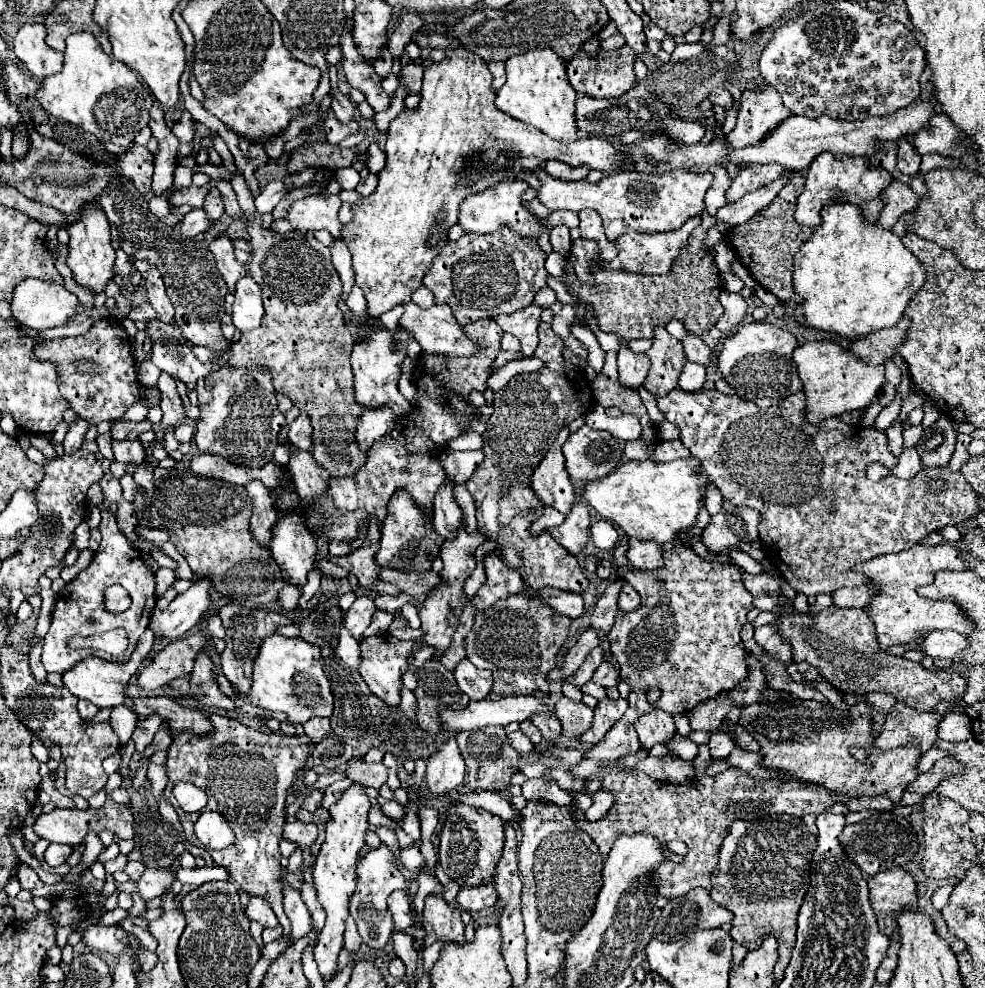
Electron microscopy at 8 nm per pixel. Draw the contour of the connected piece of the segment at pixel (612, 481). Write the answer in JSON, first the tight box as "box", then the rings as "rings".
{"box":[584,458,712,544],"rings":[[[698,458],[672,462],[630,460],[606,478],[588,482],[584,488],[584,498],[600,516],[620,526],[626,536],[664,544],[672,542],[680,530],[688,530],[696,524],[702,500],[706,498],[710,486],[712,484],[702,472]]]}

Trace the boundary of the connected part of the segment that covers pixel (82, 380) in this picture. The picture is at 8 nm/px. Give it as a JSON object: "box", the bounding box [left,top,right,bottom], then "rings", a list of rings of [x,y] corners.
{"box":[34,320,140,424],"rings":[[[100,320],[100,324],[92,326],[86,334],[76,338],[40,342],[34,354],[36,358],[50,360],[58,366],[60,394],[88,424],[118,420],[140,398],[140,384],[136,382],[136,368],[126,332],[110,320]]]}

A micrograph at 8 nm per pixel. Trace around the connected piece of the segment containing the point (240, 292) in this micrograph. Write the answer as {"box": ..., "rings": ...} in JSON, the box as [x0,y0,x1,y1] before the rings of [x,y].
{"box":[232,276,264,332],"rings":[[[244,276],[236,284],[232,322],[240,332],[244,332],[244,328],[258,328],[262,318],[264,306],[260,298],[260,286],[250,276]]]}

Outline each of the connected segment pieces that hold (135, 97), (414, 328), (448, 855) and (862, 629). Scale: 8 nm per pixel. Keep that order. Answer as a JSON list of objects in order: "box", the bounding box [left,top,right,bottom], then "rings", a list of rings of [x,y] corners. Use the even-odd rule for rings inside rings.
[{"box":[38,32,154,146],"rings":[[[90,32],[70,34],[66,38],[64,68],[60,74],[48,76],[42,82],[38,100],[52,116],[118,146],[128,146],[134,142],[134,136],[148,126],[150,108],[154,104],[154,96],[140,76],[112,54],[106,54]]]},{"box":[398,302,478,356],"rings":[[[414,302],[404,304],[404,314],[398,322],[402,328],[410,330],[414,334],[414,338],[418,340],[418,344],[422,346],[424,352],[430,354],[446,354],[446,356],[470,356],[470,354],[478,354],[478,346],[466,336],[464,326],[460,326],[450,310],[450,306],[432,306],[428,310],[420,308]]]},{"box":[438,802,504,886],"rings":[[[454,802],[446,810],[444,828],[440,834],[438,856],[440,856],[440,864],[444,872],[458,884],[478,886],[482,882],[492,882],[494,866],[498,864],[502,846],[504,846],[504,830],[502,830],[500,816],[474,808],[474,806],[466,806],[462,802]]]},{"box":[744,572,966,712],"rings":[[[778,572],[770,574],[758,574],[750,576],[744,574],[744,586],[754,596],[754,606],[758,610],[770,610],[780,614],[778,628],[782,630],[782,636],[792,646],[792,658],[794,662],[806,660],[810,666],[816,666],[820,674],[840,692],[890,692],[904,704],[918,708],[920,712],[934,710],[940,702],[952,700],[960,702],[966,692],[966,680],[958,676],[952,670],[926,670],[918,662],[910,662],[904,656],[886,654],[880,644],[878,636],[872,624],[872,616],[866,608],[838,608],[828,606],[822,610],[816,618],[808,618],[806,614],[794,614],[790,604],[784,600],[780,592],[782,576]],[[780,604],[786,606],[786,610],[776,610]]]}]

